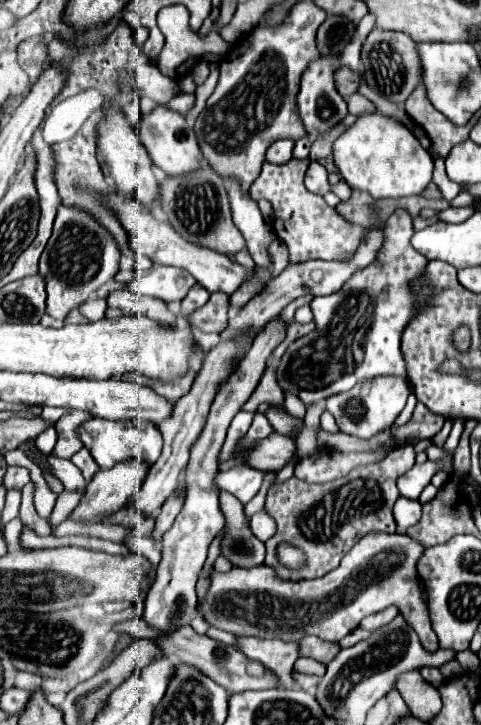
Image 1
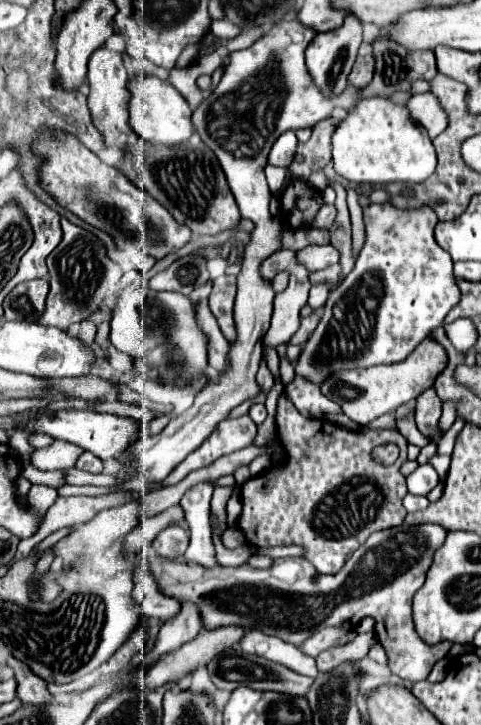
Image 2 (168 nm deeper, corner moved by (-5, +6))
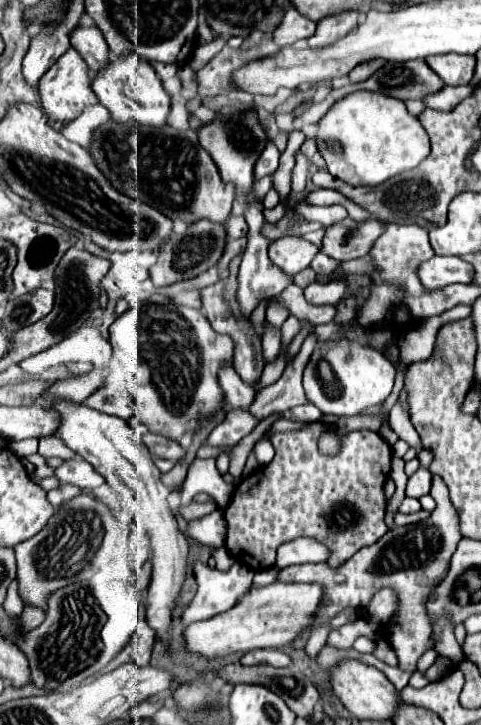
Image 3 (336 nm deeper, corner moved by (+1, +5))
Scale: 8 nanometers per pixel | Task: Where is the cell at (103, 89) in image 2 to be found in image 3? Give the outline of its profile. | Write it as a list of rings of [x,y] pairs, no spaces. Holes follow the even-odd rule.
[[[78,27],[70,35],[72,47],[82,55],[92,73],[100,73],[110,63],[110,49],[98,27]]]

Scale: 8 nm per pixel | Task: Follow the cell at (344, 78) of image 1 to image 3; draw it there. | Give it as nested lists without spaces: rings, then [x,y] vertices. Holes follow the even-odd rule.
[[[372,59],[372,61],[364,61],[360,65],[356,65],[350,73],[348,73],[348,79],[350,83],[360,83],[364,79],[368,79],[376,69],[380,69],[384,65],[382,59]]]

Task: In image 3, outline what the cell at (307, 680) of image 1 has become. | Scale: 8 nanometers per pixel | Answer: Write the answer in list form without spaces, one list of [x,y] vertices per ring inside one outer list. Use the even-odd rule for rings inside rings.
[[[256,649],[256,651],[244,653],[240,663],[246,663],[246,665],[268,663],[272,667],[288,667],[288,665],[292,665],[292,659],[280,649]]]

